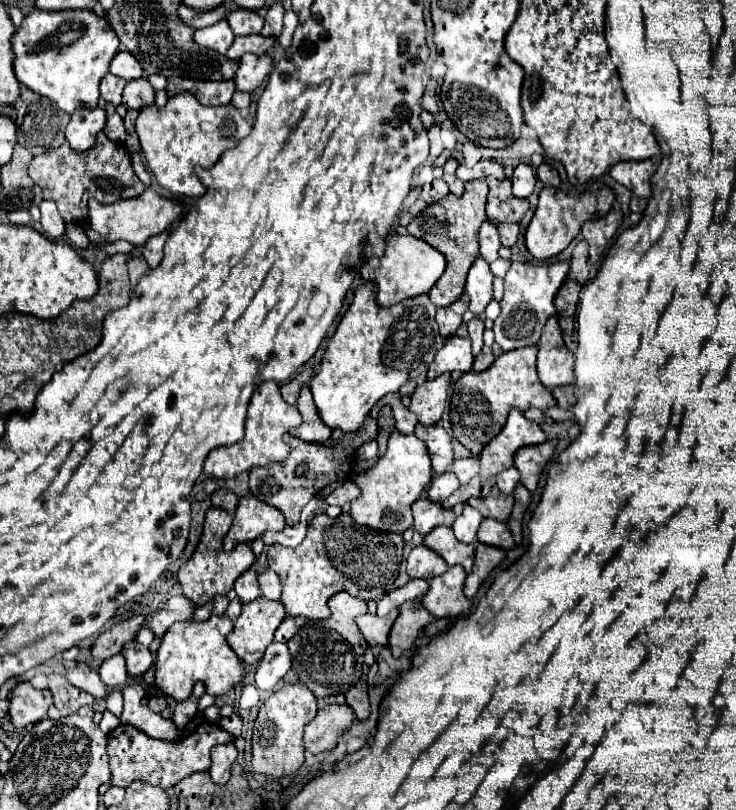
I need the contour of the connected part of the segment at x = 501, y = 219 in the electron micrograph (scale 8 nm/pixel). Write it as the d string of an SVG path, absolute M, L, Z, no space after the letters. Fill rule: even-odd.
M488 177L486 183L490 187L488 205L486 205L488 221L492 225L496 225L496 223L520 223L520 219L528 211L528 201L512 195L510 179L504 177L502 181L498 181L494 177Z

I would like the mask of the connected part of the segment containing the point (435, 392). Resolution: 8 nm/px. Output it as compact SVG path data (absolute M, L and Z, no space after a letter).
M444 373L432 381L426 381L424 385L416 387L412 393L410 411L418 417L422 425L436 425L442 419L446 397L450 387L450 373Z

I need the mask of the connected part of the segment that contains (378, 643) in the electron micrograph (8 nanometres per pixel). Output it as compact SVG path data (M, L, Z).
M392 609L386 617L366 613L356 617L356 625L370 647L382 647L382 645L388 645L388 631L396 617L398 617L398 609Z

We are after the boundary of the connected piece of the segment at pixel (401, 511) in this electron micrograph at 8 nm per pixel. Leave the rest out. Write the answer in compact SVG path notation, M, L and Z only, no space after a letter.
M398 429L392 431L388 439L386 455L376 461L374 467L370 467L364 473L352 475L352 481L360 487L360 497L352 501L352 519L358 525L368 525L378 531L388 533L404 533L412 527L412 511L410 505L420 497L420 493L428 487L432 481L432 467L430 467L430 455L424 447L424 441L416 439L416 435L404 435Z

